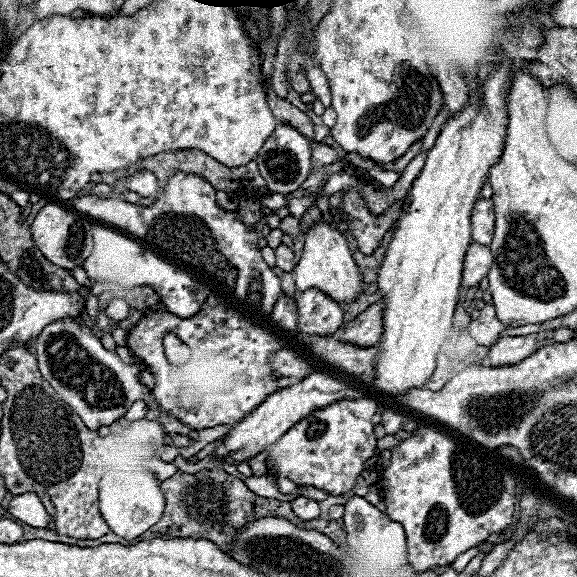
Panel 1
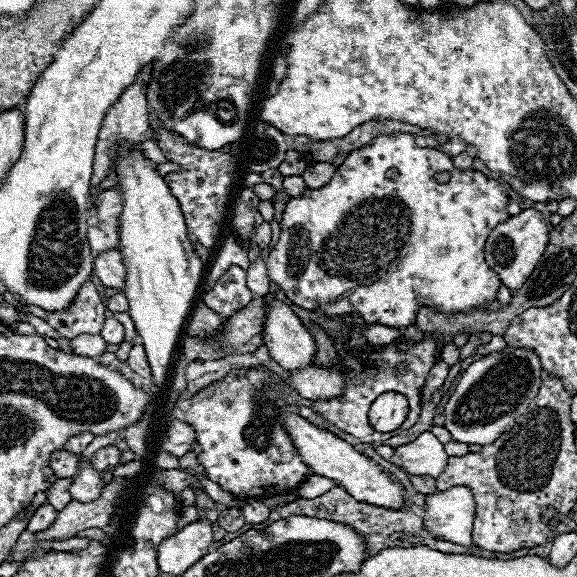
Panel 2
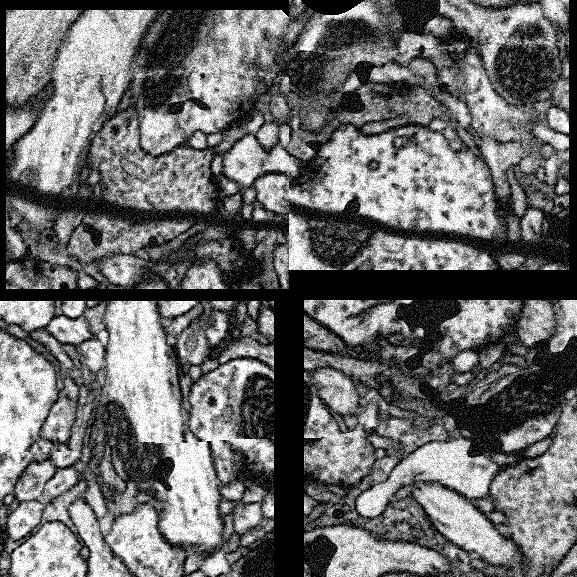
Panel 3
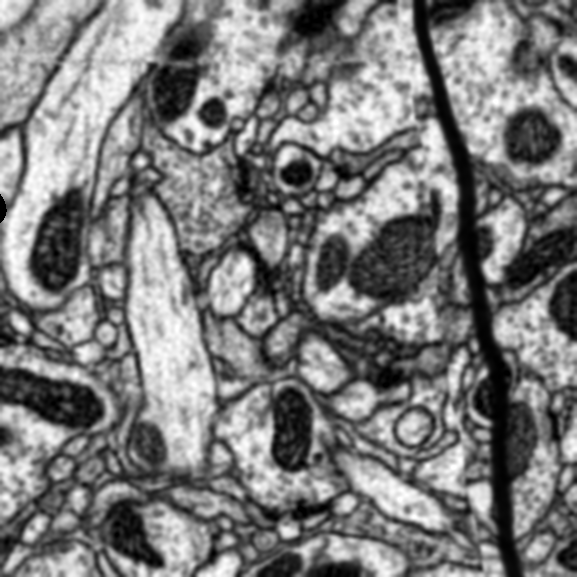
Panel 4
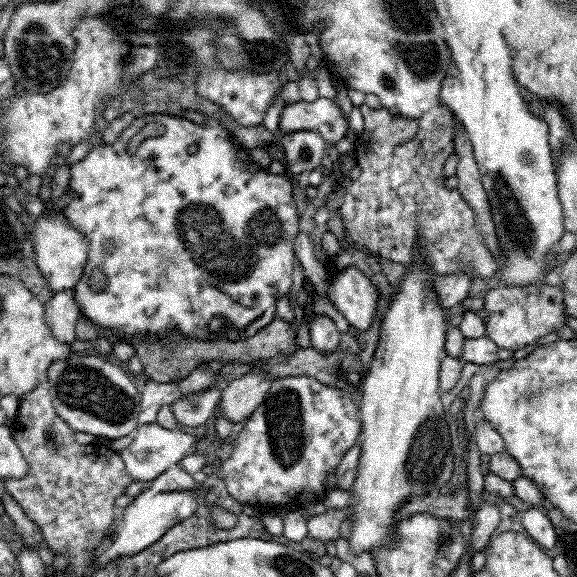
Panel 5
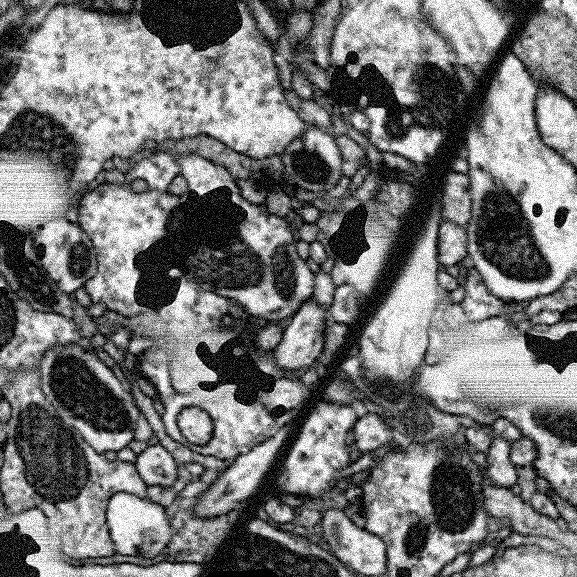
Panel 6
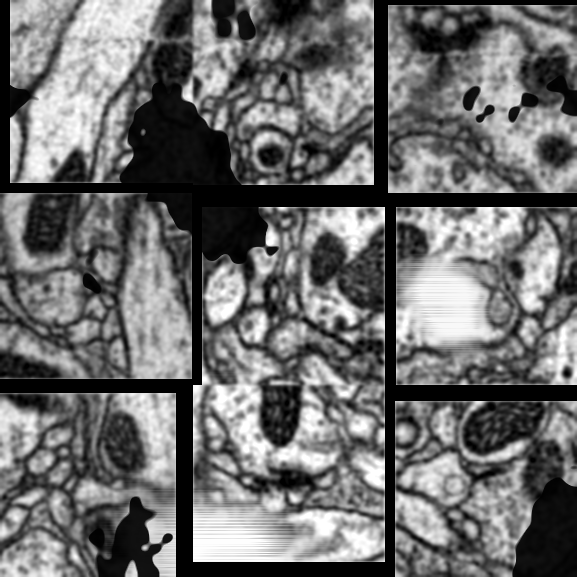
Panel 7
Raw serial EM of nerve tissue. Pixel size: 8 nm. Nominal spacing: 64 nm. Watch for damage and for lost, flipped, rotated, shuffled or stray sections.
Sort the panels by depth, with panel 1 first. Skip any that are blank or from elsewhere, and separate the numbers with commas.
1, 6, 2, 4, 7, 5, 3

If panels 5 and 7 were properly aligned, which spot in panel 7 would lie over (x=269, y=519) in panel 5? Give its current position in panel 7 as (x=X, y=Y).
(x=298, y=490)

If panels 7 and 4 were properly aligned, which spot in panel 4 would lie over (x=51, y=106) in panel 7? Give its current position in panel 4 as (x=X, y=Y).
(x=51, y=129)

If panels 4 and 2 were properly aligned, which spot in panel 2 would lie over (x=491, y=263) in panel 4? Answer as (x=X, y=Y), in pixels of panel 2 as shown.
(x=515, y=272)

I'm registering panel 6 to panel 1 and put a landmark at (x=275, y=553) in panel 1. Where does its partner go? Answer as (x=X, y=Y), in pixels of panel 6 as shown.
(x=246, y=554)

